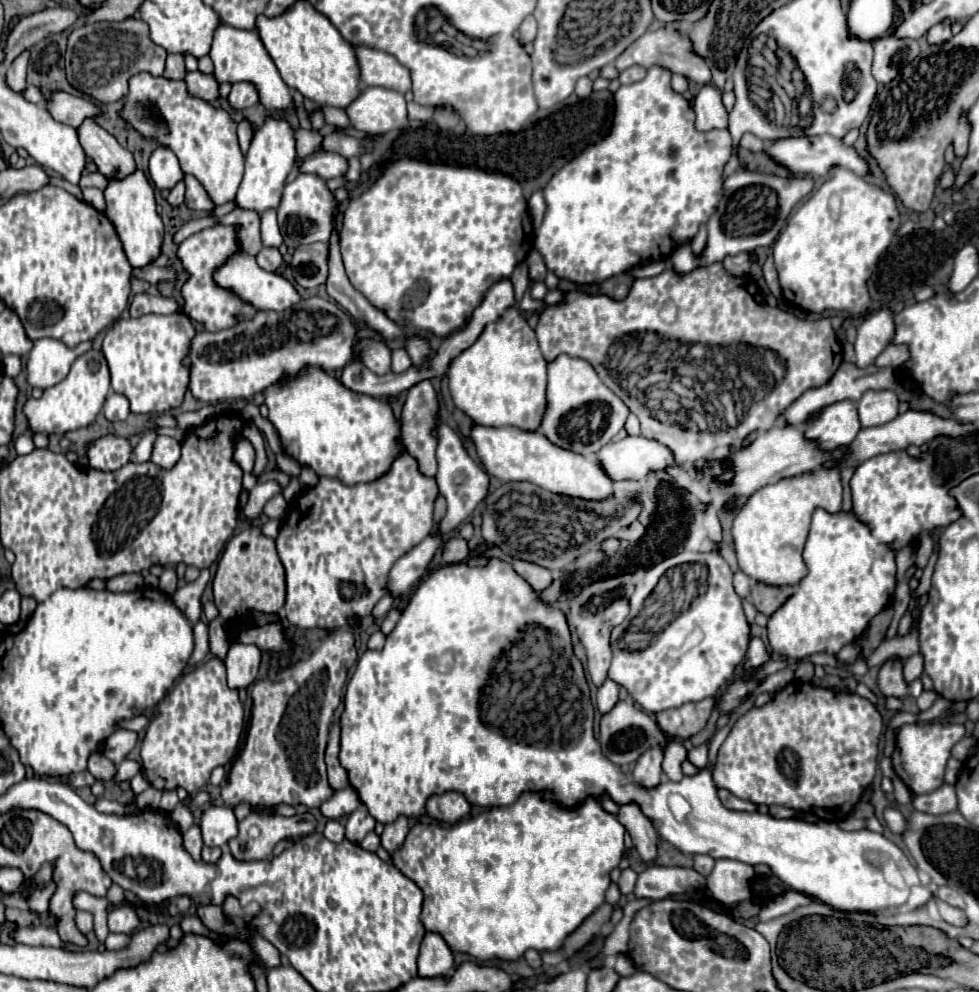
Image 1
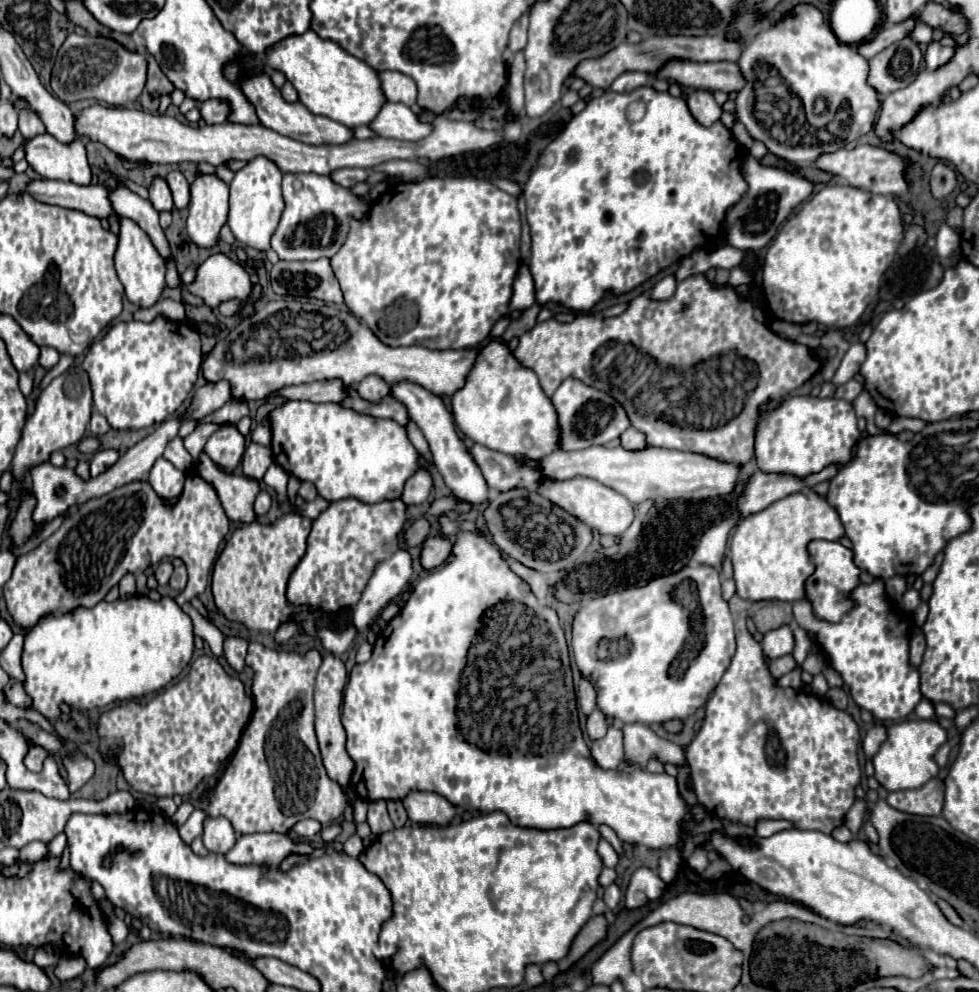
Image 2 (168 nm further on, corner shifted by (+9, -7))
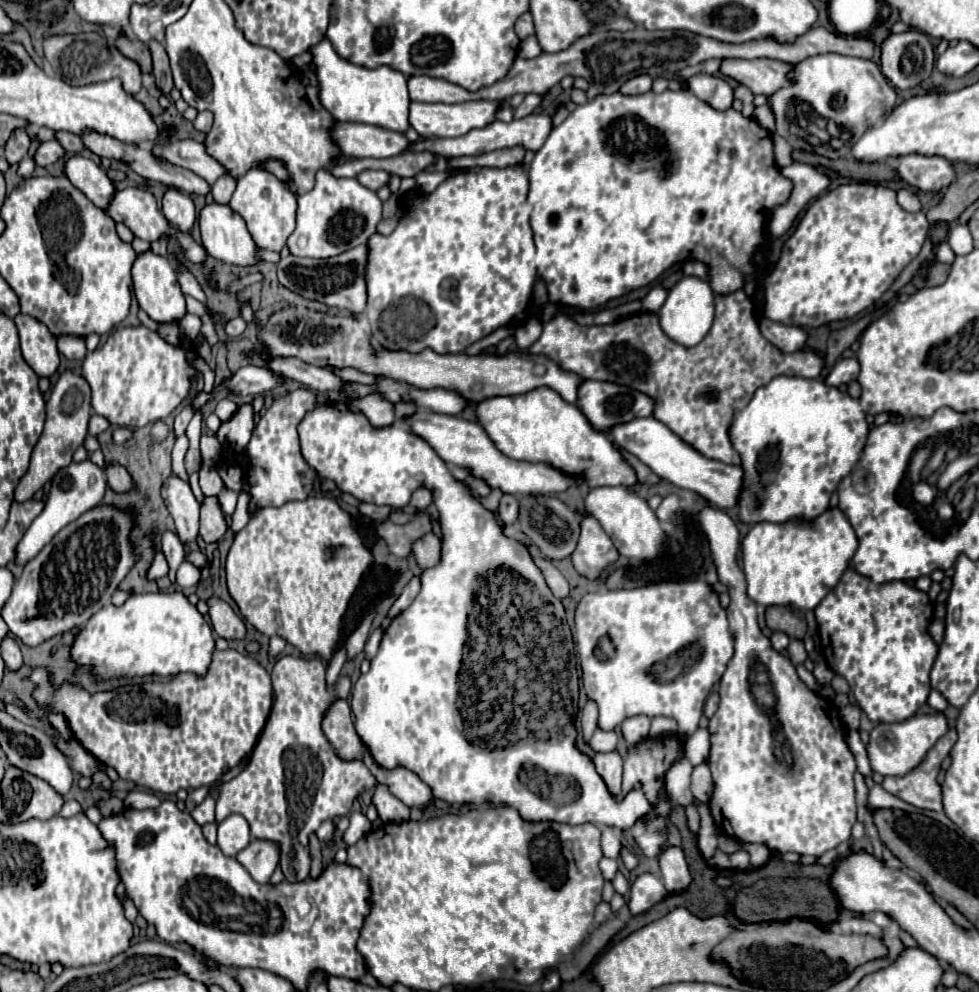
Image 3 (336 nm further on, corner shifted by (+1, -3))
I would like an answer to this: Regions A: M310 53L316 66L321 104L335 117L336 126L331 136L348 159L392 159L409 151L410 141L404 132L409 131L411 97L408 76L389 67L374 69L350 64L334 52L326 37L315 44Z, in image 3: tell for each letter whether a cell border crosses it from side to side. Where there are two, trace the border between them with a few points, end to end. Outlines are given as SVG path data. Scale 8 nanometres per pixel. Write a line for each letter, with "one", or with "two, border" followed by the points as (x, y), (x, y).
A: two, border (337, 121), (371, 123), (403, 133)

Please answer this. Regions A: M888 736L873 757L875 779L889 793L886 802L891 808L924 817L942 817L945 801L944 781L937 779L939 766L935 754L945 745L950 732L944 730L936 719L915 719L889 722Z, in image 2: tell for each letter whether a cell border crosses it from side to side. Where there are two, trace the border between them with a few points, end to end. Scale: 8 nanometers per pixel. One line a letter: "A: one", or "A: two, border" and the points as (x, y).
A: two, border (935, 778), (929, 779), (916, 788), (900, 789), (889, 793)

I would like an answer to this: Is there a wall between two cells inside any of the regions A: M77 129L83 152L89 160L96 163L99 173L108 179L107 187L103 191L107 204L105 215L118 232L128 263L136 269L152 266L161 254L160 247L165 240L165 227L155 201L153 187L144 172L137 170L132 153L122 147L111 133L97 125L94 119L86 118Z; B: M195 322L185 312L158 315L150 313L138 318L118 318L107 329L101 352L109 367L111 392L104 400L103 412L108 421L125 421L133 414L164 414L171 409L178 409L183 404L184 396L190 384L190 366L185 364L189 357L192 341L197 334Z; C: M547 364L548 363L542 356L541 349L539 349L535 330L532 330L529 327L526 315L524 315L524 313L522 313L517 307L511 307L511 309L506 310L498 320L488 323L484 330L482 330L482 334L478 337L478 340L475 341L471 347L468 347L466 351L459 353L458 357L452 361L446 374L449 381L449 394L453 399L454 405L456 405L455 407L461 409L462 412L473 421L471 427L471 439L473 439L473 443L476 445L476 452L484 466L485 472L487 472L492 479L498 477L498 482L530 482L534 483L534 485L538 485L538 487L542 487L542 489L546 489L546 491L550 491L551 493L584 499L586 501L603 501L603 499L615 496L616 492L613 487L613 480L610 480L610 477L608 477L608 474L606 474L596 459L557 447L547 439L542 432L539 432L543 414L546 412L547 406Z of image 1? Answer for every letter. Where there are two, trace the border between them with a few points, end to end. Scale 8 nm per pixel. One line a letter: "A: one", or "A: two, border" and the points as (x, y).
A: two, border (136, 170), (121, 179), (108, 180)
B: two, border (112, 391), (118, 392), (128, 401), (129, 411), (132, 414)
C: two, border (473, 424), (494, 427), (510, 424), (526, 431), (538, 431)

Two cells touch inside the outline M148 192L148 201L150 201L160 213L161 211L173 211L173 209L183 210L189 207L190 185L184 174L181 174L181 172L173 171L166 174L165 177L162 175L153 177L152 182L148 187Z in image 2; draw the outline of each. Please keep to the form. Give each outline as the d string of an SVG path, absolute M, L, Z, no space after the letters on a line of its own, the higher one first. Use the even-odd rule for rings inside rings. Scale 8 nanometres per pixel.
M173 171L166 174L165 181L169 184L172 192L174 209L183 210L189 207L190 203L190 185L184 174Z
M162 175L155 176L148 187L149 199L155 209L161 211L173 211L174 205L172 200L172 192L169 184Z

